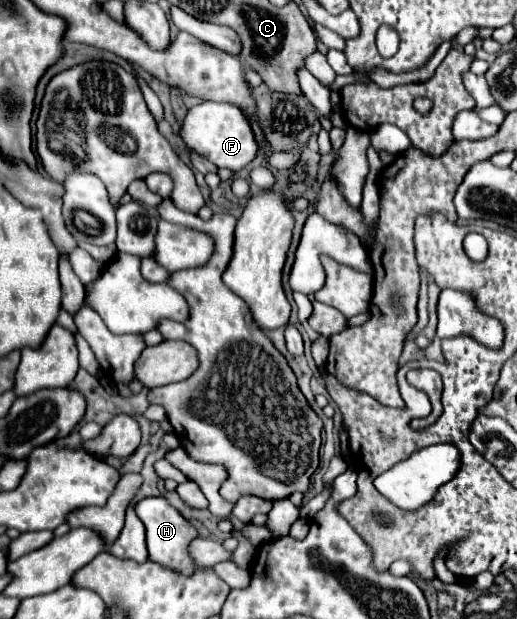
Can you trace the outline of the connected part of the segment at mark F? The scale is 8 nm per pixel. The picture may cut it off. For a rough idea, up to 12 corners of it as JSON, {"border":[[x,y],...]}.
{"border":[[230,103],[192,107],[188,149],[242,171],[258,153],[250,119]]}

